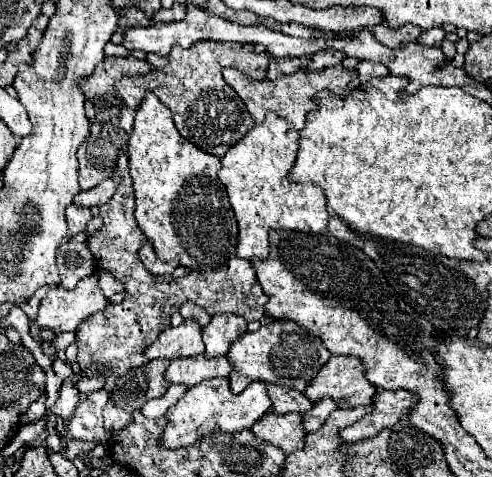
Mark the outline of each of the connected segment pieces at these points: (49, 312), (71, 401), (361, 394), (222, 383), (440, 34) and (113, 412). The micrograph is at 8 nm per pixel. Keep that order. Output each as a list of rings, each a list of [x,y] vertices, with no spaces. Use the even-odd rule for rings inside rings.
[[[97,274],[83,278],[73,290],[53,288],[39,304],[37,326],[53,330],[55,334],[71,332],[79,320],[107,306],[107,300],[97,284]]]
[[[77,374],[77,376],[71,376],[71,378],[67,378],[65,382],[63,382],[63,388],[61,388],[61,396],[59,396],[59,400],[55,402],[55,406],[51,408],[51,412],[55,414],[55,416],[61,416],[63,420],[69,420],[71,416],[73,416],[73,412],[75,412],[75,408],[77,408],[77,404],[79,404],[79,392],[75,390],[75,382],[81,378],[81,374]]]
[[[331,356],[321,372],[307,384],[303,394],[311,402],[331,398],[339,408],[355,408],[371,402],[375,386],[365,380],[359,358]]]
[[[217,378],[217,382],[205,380],[205,382],[189,388],[183,394],[183,398],[179,398],[167,410],[167,414],[165,414],[167,426],[161,434],[159,444],[173,450],[173,448],[183,448],[183,446],[193,446],[203,436],[213,434],[213,432],[235,434],[235,432],[241,432],[243,428],[251,428],[265,412],[269,412],[269,396],[265,392],[263,382],[251,382],[241,394],[233,394],[229,390],[227,378]]]
[[[431,28],[431,30],[425,30],[425,32],[417,38],[417,42],[419,42],[419,44],[427,44],[427,46],[441,46],[443,38],[445,38],[443,28]]]
[[[109,402],[103,410],[103,418],[105,418],[105,428],[109,432],[119,432],[123,428],[127,428],[131,422],[133,422],[132,417],[128,412],[119,410],[113,406],[113,402]]]

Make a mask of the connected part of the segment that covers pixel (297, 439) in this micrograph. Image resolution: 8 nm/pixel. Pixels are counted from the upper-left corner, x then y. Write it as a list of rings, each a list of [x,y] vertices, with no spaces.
[[[265,414],[251,432],[259,436],[261,440],[281,448],[285,454],[291,454],[299,448],[303,448],[303,436],[301,432],[301,414]]]

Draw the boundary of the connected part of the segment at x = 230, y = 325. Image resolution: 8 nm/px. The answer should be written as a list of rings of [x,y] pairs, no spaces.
[[[219,314],[213,316],[211,322],[203,328],[203,342],[205,342],[205,356],[225,356],[231,342],[237,340],[247,332],[247,322],[235,314]]]

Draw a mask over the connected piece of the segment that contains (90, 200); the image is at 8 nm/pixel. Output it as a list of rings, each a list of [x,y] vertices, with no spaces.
[[[105,180],[101,182],[97,188],[91,188],[91,190],[81,190],[75,198],[73,198],[73,204],[81,206],[81,208],[93,208],[93,206],[101,206],[105,204],[115,192],[115,182],[113,180]]]

